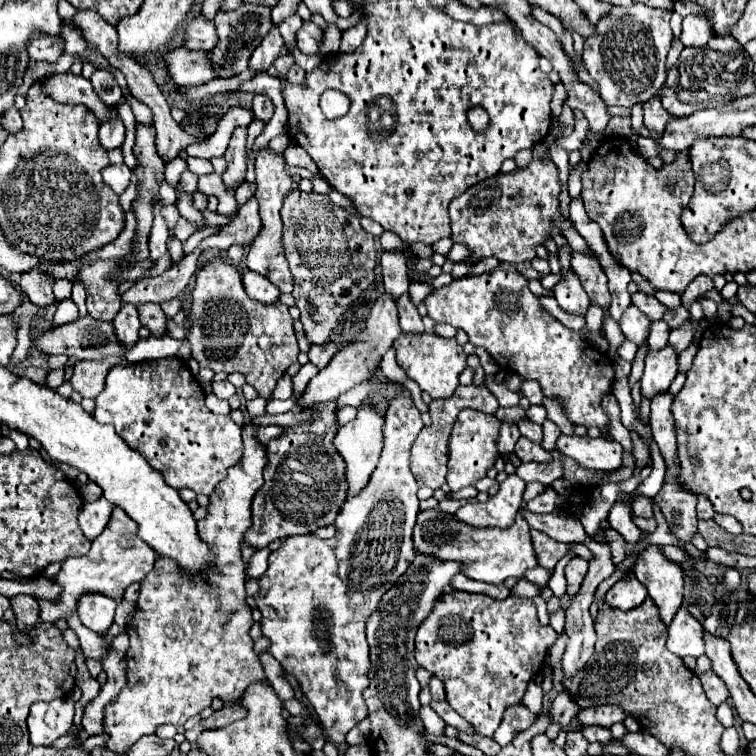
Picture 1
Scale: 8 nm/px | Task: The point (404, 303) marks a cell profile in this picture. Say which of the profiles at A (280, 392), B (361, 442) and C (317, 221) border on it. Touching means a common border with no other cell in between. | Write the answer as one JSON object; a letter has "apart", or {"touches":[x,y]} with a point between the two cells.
{"A":"apart","B":"apart","C":"apart"}

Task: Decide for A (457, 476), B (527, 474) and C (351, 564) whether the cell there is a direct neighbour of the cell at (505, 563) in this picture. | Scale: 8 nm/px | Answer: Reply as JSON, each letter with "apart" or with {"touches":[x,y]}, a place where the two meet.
{"A":"apart","B":"apart","C":{"touches":[411,539]}}

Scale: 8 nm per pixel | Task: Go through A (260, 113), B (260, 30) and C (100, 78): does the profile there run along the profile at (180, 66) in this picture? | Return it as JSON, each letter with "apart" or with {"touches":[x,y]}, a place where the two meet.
{"A":"apart","B":{"touches":[211,65]},"C":"apart"}

